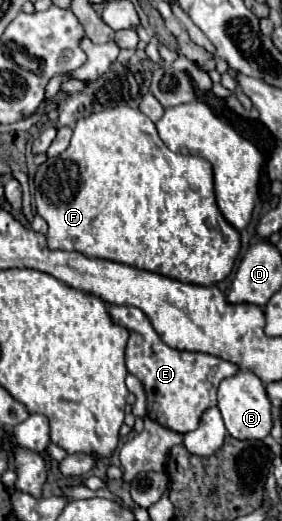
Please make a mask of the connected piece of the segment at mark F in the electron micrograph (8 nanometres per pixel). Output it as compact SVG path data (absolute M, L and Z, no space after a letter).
M127 105L79 119L71 145L59 157L37 167L35 189L37 213L49 225L49 249L79 251L91 259L107 259L197 285L223 281L239 255L239 231L225 221L215 203L211 163L199 155L169 151L159 139L155 123Z

